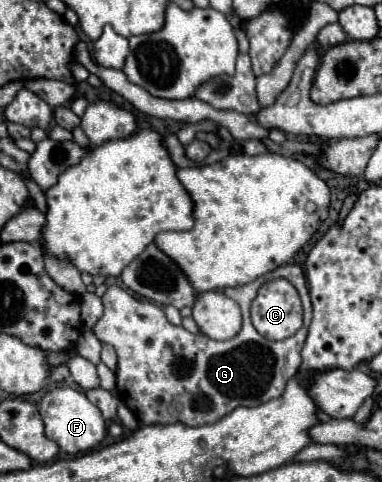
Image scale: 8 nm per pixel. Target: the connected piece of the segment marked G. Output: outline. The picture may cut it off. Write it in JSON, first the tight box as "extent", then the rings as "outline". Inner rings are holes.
{"extent":[93,264,311,424],"outline":[[[297,264],[281,266],[279,270],[273,270],[271,274],[265,274],[247,286],[225,288],[223,292],[225,296],[233,298],[243,312],[241,332],[235,338],[223,342],[211,342],[211,338],[203,332],[191,334],[183,326],[173,326],[165,318],[161,306],[147,300],[137,300],[119,286],[109,286],[103,294],[105,312],[95,324],[93,332],[103,344],[111,344],[115,348],[119,398],[141,424],[213,424],[239,406],[259,406],[271,398],[279,398],[287,380],[299,370],[301,348],[311,324],[311,300],[303,270]],[[277,278],[285,278],[297,288],[305,316],[303,328],[297,334],[279,342],[271,342],[253,328],[249,308],[257,296],[257,290],[265,282]]]}

